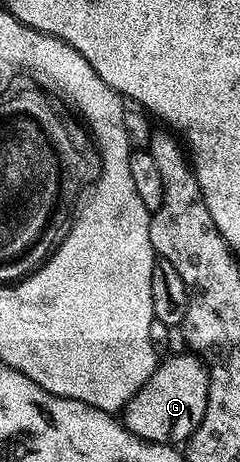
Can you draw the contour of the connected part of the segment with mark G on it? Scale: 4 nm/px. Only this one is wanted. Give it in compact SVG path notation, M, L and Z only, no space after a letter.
M190 352L164 357L121 411L123 426L146 442L162 446L186 443L201 424L207 403L207 369Z

